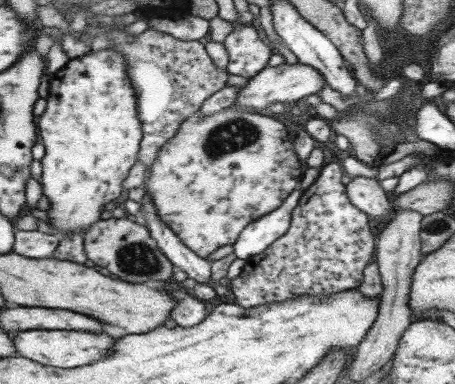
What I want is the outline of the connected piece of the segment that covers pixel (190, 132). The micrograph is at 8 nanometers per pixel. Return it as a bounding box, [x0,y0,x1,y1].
[143,109,302,259]

